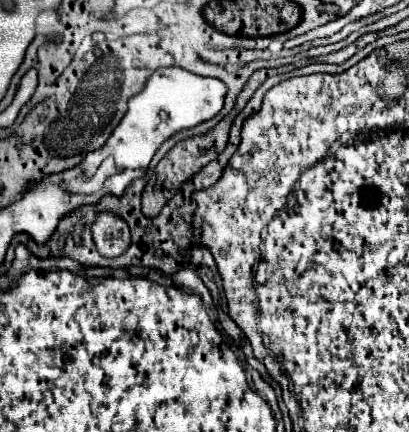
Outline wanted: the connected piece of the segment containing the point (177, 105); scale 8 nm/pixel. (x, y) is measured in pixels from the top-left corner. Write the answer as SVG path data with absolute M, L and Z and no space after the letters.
M180 67L156 69L148 77L144 89L128 99L128 111L124 119L112 131L112 137L108 137L106 143L108 155L116 159L116 167L124 167L120 171L128 171L128 173L138 171L142 177L154 153L170 135L174 135L180 129L194 127L202 121L208 121L222 109L224 93L226 87L218 79L202 77Z

